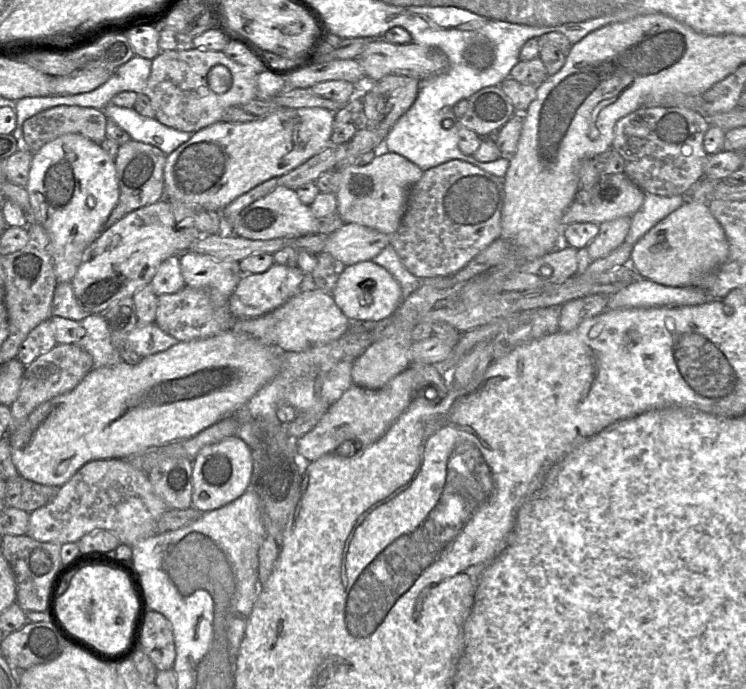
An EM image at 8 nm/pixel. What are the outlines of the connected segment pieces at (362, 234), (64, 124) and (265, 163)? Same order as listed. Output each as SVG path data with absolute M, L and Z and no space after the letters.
M346 223L328 235L323 252L349 266L374 259L390 241L390 235L360 224Z
M60 105L28 118L23 123L22 132L34 155L45 144L65 134L80 134L101 144L106 138L106 121L103 110Z
M310 107L310 108L282 108L278 109L266 118L258 121L245 122L245 123L230 123L230 122L217 122L208 127L205 127L195 132L192 137L185 143L181 144L171 154L167 155L166 163L164 166L164 198L167 200L174 199L185 203L197 204L203 209L212 212L221 212L227 205L234 201L237 197L250 191L257 185L263 183L274 177L280 177L294 168L300 166L308 159L319 154L331 144L331 136L333 133L333 123L335 114L325 108Z

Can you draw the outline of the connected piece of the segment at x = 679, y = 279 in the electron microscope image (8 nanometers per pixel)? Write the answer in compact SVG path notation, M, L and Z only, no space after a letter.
M687 202L649 230L633 247L630 265L640 278L668 287L694 287L716 271L727 259L729 243L723 227L705 204Z

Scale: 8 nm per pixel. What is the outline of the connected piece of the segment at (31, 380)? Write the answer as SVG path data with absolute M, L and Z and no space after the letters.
M57 344L26 367L17 399L11 405L12 424L10 431L21 425L28 416L44 402L75 389L93 369L92 356L74 344Z

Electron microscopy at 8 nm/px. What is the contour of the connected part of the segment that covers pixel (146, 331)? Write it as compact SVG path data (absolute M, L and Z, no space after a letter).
M156 323L139 324L128 334L128 342L132 349L145 357L164 352L179 343L173 336L162 331Z

